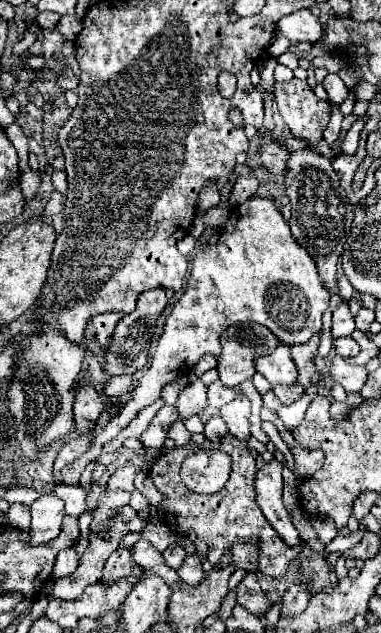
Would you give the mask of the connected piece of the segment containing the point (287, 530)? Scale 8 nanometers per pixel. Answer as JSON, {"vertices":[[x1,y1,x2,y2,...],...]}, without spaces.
{"vertices":[[272,460,264,468,260,468,254,480,254,488,256,502,268,518,268,522,272,524,272,528,282,536,282,540,286,540,286,544,298,546,300,536,292,526,290,514,282,504,282,464]]}

